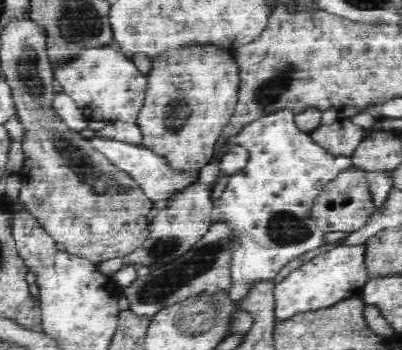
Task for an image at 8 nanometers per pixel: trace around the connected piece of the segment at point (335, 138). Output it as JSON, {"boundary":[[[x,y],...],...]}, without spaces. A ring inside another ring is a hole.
{"boundary":[[[338,117],[331,126],[320,126],[311,132],[312,139],[332,155],[352,157],[366,138],[367,130],[350,117]]]}

